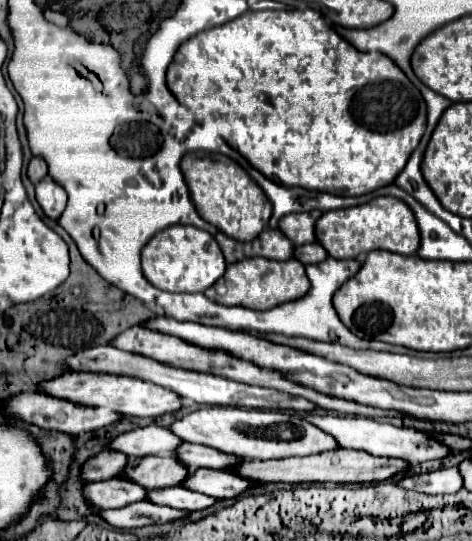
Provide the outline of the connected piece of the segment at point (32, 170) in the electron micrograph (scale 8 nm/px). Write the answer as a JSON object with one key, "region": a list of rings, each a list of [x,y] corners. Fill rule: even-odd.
{"region":[[[34,156],[32,160],[30,160],[30,164],[28,164],[28,178],[36,184],[36,182],[40,182],[46,174],[48,174],[48,164],[44,162],[44,158],[42,156]]]}

